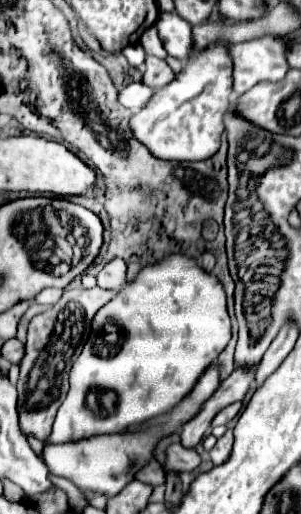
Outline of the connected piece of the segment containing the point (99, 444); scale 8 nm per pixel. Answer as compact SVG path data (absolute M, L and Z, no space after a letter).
M214 363L196 383L194 391L182 399L182 403L176 405L174 411L156 417L152 421L148 421L148 429L138 429L134 433L118 433L118 435L96 435L90 439L82 439L78 443L60 443L60 445L44 445L42 451L42 461L46 463L46 467L50 469L50 473L64 477L68 481L72 481L78 489L90 489L96 493L104 493L108 497L116 495L126 483L132 481L134 473L138 467L142 467L146 463L146 459L150 459L150 451L156 445L158 437L168 435L176 429L182 427L182 423L186 423L186 419L192 419L200 407L202 401L206 401L218 387L218 365Z

